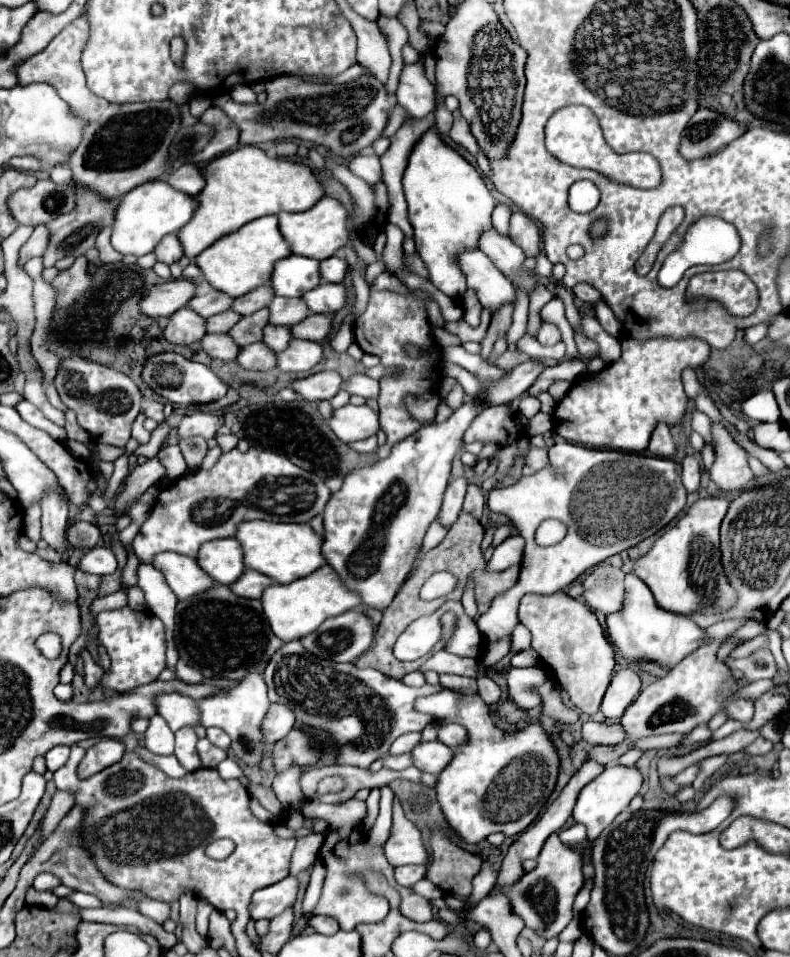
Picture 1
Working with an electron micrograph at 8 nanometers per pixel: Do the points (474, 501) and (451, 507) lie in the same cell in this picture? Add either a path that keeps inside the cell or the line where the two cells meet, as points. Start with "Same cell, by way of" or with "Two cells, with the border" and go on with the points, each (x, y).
Two cells, with the border (462, 511), (462, 507), (464, 506), (464, 499), (468, 490), (468, 485)

